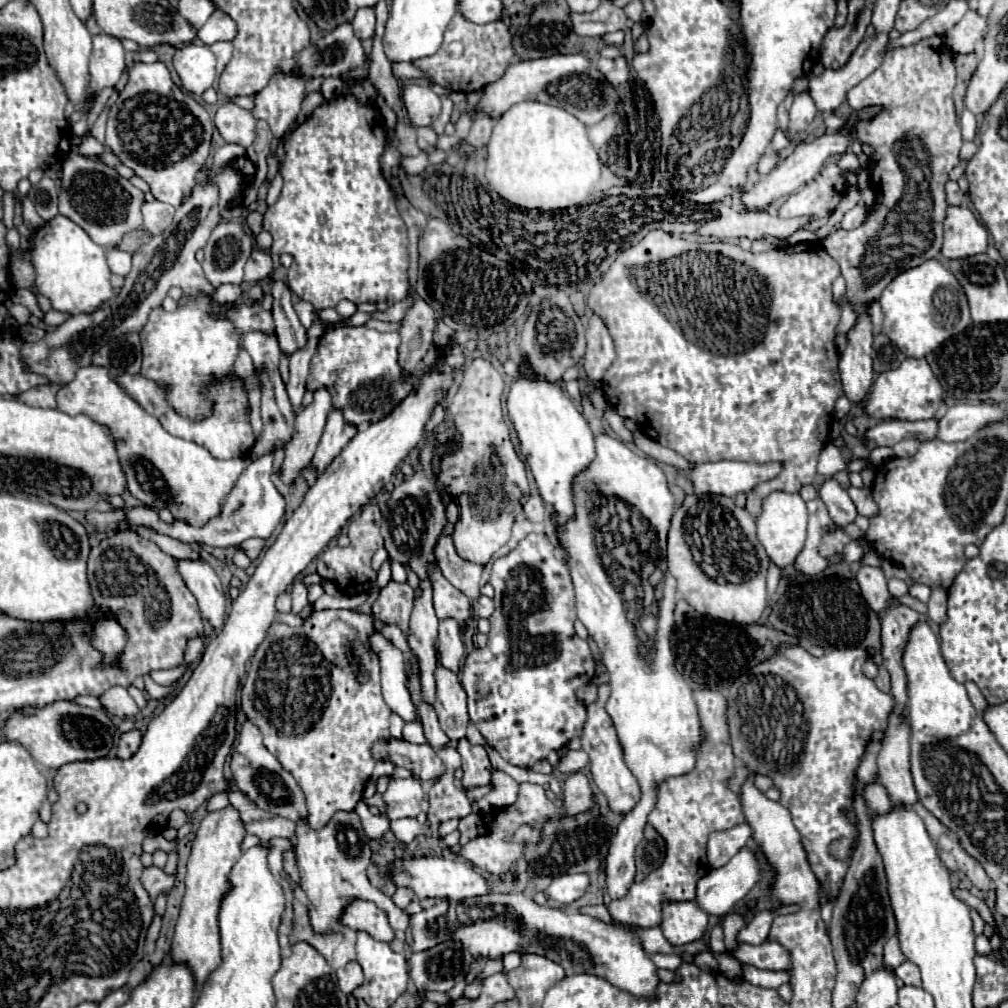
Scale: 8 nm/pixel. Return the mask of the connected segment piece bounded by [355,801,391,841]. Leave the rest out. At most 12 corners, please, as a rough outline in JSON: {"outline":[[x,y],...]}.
{"outline":[[363,801],[355,811],[367,839],[381,839],[391,831],[385,815],[373,815]]}

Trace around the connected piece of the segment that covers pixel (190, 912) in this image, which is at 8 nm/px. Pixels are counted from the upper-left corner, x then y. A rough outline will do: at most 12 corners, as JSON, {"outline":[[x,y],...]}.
{"outline":[[231,805],[195,835],[171,963],[197,987],[221,965],[217,927],[245,825]]}

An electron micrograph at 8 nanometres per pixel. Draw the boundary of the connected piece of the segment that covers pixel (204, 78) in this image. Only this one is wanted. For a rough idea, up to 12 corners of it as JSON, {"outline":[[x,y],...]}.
{"outline":[[207,45],[173,55],[181,83],[203,95],[215,81],[215,55]]}

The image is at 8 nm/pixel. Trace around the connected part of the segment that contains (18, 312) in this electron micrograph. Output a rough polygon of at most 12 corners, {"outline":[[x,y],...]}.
{"outline":[[12,304],[9,313],[12,318],[25,325],[31,311],[20,304]]}

